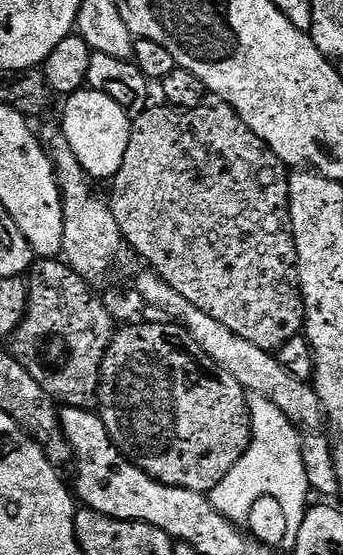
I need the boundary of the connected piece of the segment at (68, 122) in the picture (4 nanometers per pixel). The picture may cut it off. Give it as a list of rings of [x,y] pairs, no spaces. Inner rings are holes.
[[[89,89],[75,91],[73,95],[65,100],[65,103],[66,108],[62,111],[62,131],[66,134],[66,143],[70,146],[71,153],[78,158],[79,165],[92,178],[106,179],[106,181],[113,180],[115,173],[118,172],[124,161],[124,149],[128,149],[130,128],[132,126],[131,116],[123,107],[116,105],[116,101],[112,101],[112,97]]]

